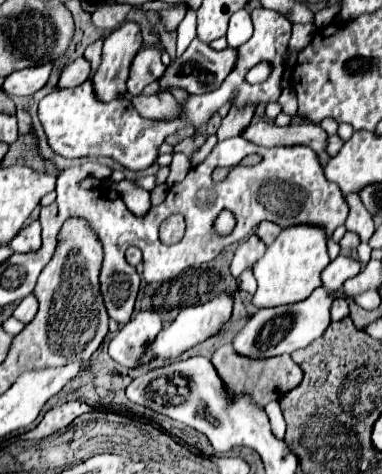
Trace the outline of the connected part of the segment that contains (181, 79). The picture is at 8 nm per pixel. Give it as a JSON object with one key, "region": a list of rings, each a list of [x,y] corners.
{"region":[[[194,39],[190,43],[190,47],[184,51],[182,57],[178,57],[168,69],[166,73],[162,75],[160,79],[160,91],[164,89],[170,89],[170,87],[182,87],[186,89],[188,93],[192,95],[202,95],[202,93],[208,93],[208,91],[214,91],[222,85],[222,81],[230,75],[230,71],[234,69],[236,65],[236,57],[238,57],[238,51],[236,49],[222,49],[222,51],[216,51],[212,49],[208,43],[202,43],[198,39]]]}

